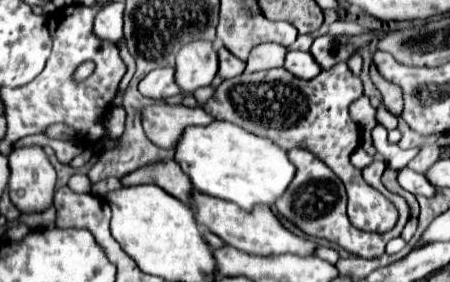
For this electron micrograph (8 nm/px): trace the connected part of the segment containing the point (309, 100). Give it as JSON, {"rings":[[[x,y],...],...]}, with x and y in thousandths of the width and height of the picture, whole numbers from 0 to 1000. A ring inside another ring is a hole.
{"rings":[[[744,227],[731,248],[713,248],[696,284],[664,284],[633,241],[589,255],[540,255],[522,277],[496,284],[473,348],[451,369],[482,426],[504,426],[540,461],[602,489],[629,532],[678,525],[718,567],[767,652],[776,695],[776,780],[816,823],[860,823],[878,801],[887,752],[878,723],[842,674],[820,660],[798,596],[780,582],[780,546],[802,511],[802,454],[776,411],[776,376],[807,340],[807,305],[793,270],[780,262],[771,227]]]}

